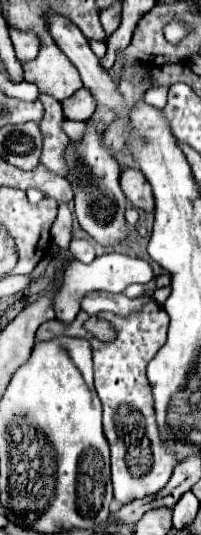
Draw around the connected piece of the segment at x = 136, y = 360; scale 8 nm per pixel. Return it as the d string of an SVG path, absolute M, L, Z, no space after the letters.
M149 303L145 307L145 317L115 317L113 313L97 313L113 325L117 337L113 341L99 341L85 329L87 313L79 313L71 325L59 321L47 321L37 331L37 339L51 339L57 335L85 337L93 347L93 369L95 369L95 389L103 403L103 429L111 447L111 473L113 473L113 493L117 503L131 503L135 499L157 495L169 481L175 457L165 449L161 439L157 439L157 423L153 411L151 385L145 375L147 363L163 347L167 339L169 317L163 307Z

